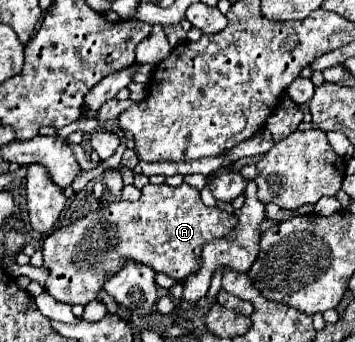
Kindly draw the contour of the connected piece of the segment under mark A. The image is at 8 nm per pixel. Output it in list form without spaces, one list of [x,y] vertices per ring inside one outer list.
[[[147,184],[137,202],[103,204],[97,212],[51,232],[43,240],[43,260],[49,270],[45,290],[63,304],[89,304],[107,276],[119,272],[125,260],[135,260],[163,272],[171,278],[185,280],[199,268],[199,256],[205,242],[227,234],[235,228],[235,216],[221,208],[209,208],[201,202],[199,190],[189,184],[171,188],[167,184]]]

